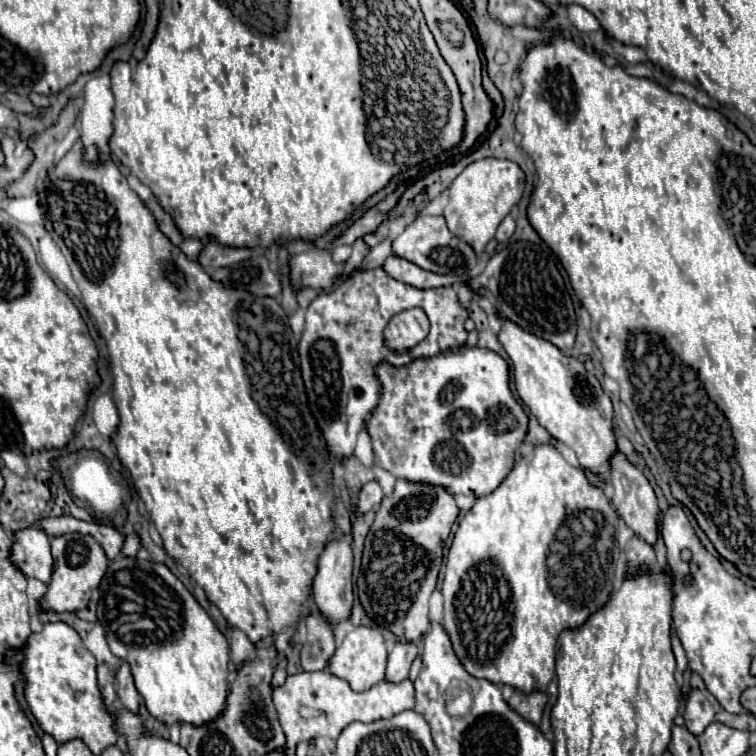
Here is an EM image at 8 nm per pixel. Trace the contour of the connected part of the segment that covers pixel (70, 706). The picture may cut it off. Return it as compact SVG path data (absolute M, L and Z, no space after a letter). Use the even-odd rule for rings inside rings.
M45 623L41 633L31 633L29 635L29 645L23 651L9 651L7 661L9 663L19 663L25 669L27 675L27 689L25 697L31 707L31 713L35 715L39 727L53 735L57 743L65 743L69 739L81 739L93 755L101 755L107 747L117 743L117 731L115 731L115 715L105 709L105 703L101 701L101 691L97 689L97 673L95 673L95 657L91 653L79 655L77 651L83 647L83 641L79 633L69 627L67 623Z

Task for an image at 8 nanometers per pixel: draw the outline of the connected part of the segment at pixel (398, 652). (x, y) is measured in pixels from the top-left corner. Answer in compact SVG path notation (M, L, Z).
M397 641L387 661L387 681L403 681L409 677L409 667L419 655L419 649L413 641Z

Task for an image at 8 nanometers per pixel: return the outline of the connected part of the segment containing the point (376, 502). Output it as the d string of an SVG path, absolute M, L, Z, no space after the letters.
M369 481L363 485L363 491L359 493L359 511L371 511L377 509L381 505L383 499L383 491L381 485L377 481Z

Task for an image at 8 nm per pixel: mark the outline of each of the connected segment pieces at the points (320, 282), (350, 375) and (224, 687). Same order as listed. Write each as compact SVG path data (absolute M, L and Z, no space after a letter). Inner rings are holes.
M313 249L309 253L299 253L289 261L289 281L295 293L305 287L327 291L335 279L341 275L343 265L333 263L329 251Z
M383 267L359 269L333 293L319 295L305 313L305 331L299 343L299 357L309 405L329 453L339 459L353 453L357 433L365 423L365 415L377 405L381 395L377 365L389 363L393 367L405 367L415 359L435 357L437 353L465 345L467 331L463 329L463 323L467 317L469 313L459 303L453 287L417 289L389 277ZM413 307L421 307L427 313L431 321L429 335L405 355L385 349L385 325L393 315Z
M115 557L107 567L99 591L99 623L107 633L113 655L131 665L135 687L145 699L149 713L165 725L205 725L213 721L213 717L221 717L225 697L229 695L229 645L223 645L221 631L215 627L205 609L189 597L187 587L163 563L151 563L135 557Z

